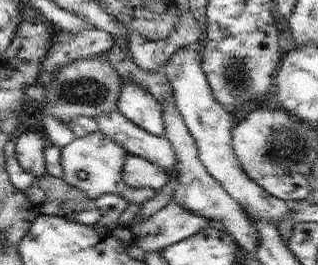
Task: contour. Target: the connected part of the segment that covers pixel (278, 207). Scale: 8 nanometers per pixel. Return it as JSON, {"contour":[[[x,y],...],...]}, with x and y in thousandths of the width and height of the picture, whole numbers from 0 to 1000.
{"contour":[[[619,166],[575,174],[538,204],[538,219],[519,234],[513,283],[535,306],[550,351],[550,404],[569,426],[582,475],[613,532],[623,592],[648,645],[761,774],[780,815],[802,815],[814,830],[846,830],[877,857],[881,838],[912,796],[909,774],[899,758],[840,728],[761,638],[730,547],[730,491],[742,434],[714,423],[670,366],[667,336],[635,264],[635,215],[619,196],[619,181]]]}

